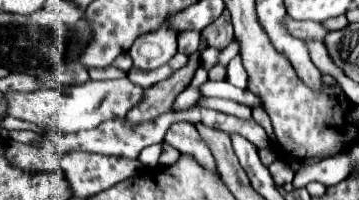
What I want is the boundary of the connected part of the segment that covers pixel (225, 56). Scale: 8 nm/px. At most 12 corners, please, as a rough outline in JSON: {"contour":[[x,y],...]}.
{"contour":[[233,41],[219,53],[217,63],[229,65],[237,53],[239,45]]}

